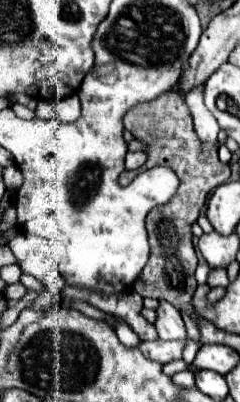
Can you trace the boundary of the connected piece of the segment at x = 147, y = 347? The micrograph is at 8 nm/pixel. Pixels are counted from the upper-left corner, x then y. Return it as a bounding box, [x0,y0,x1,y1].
[139,340,185,364]

